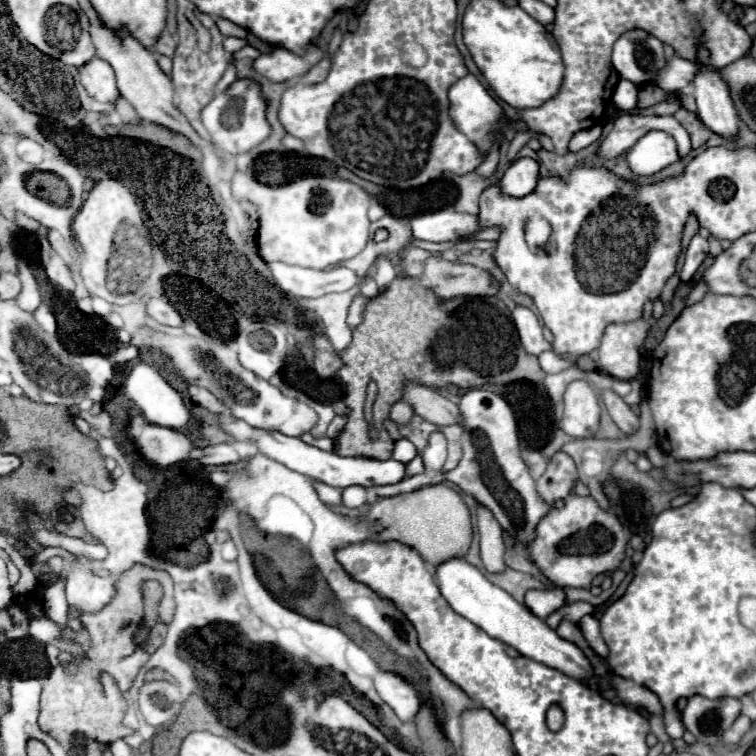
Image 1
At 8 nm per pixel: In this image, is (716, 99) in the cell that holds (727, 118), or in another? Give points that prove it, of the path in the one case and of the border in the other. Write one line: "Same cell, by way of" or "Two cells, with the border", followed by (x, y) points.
Same cell, by way of (725, 107)

